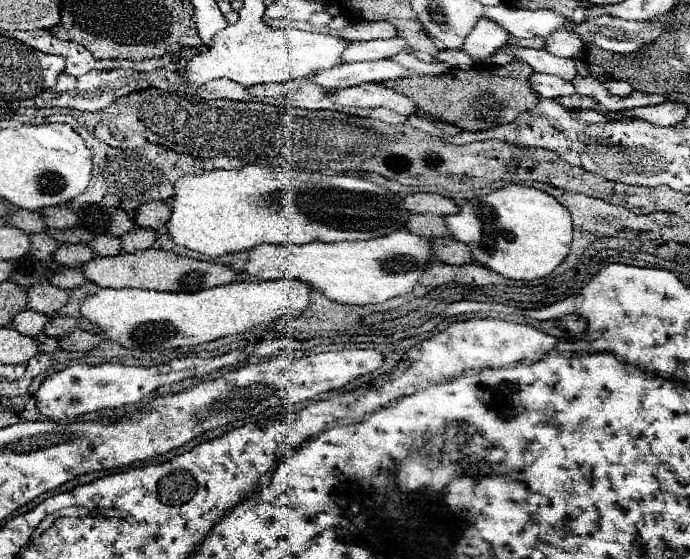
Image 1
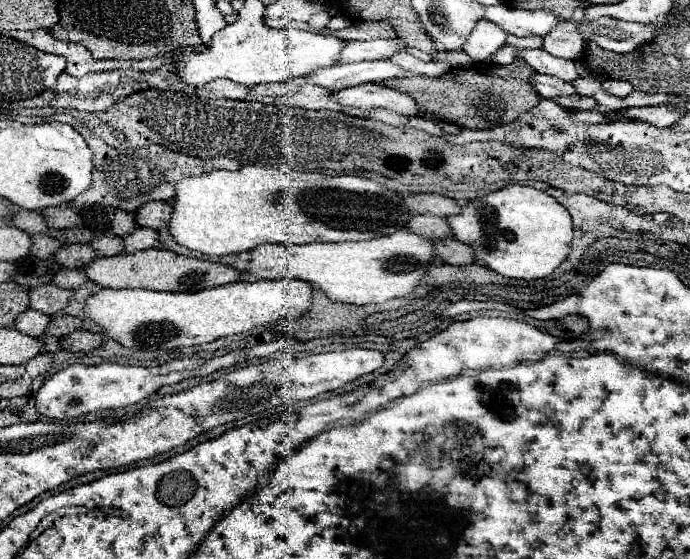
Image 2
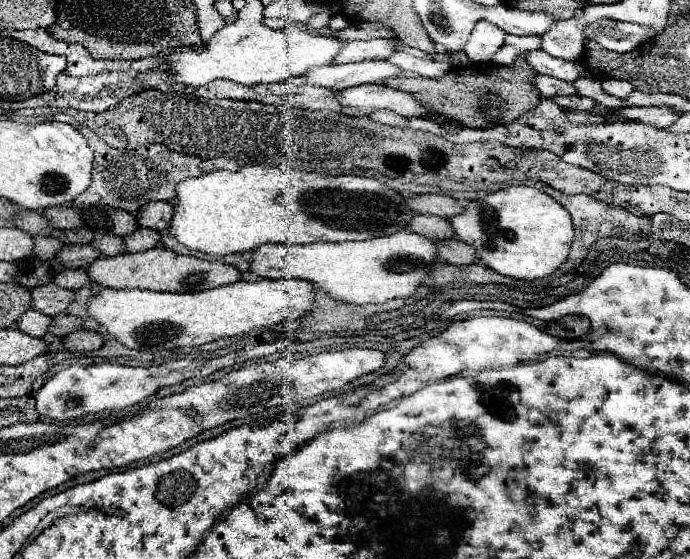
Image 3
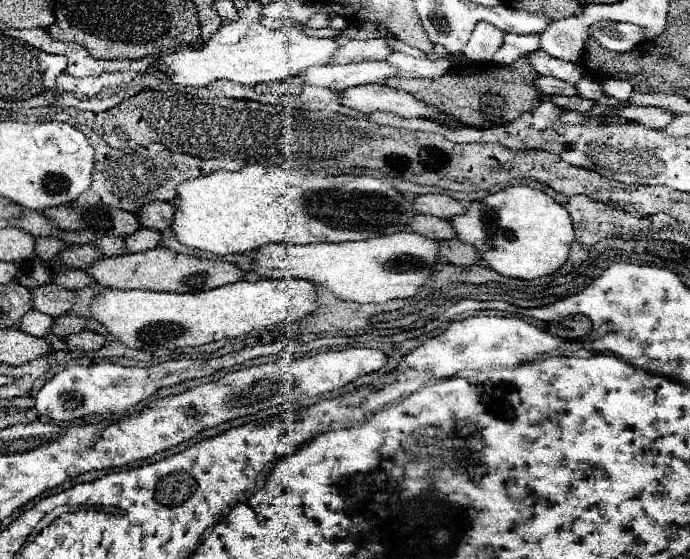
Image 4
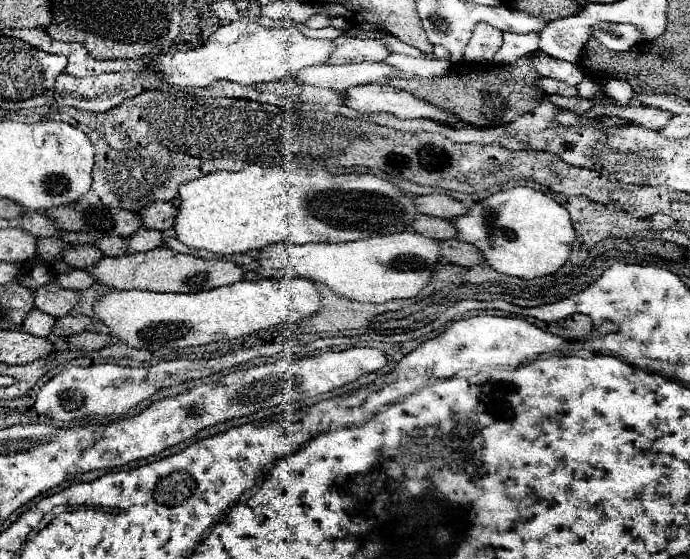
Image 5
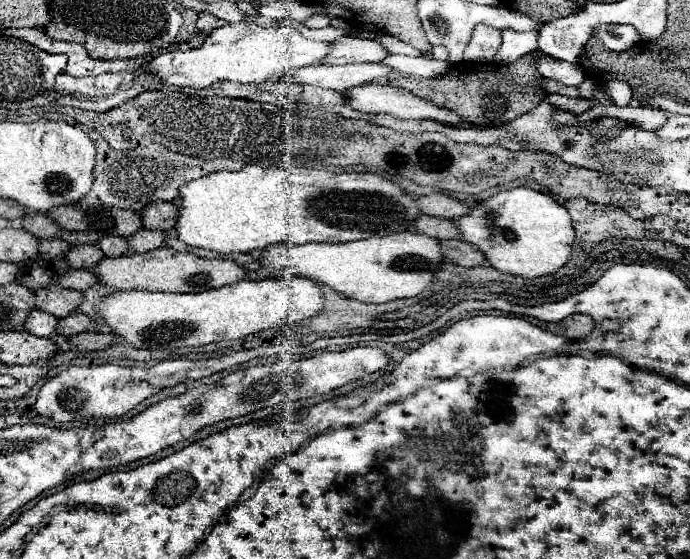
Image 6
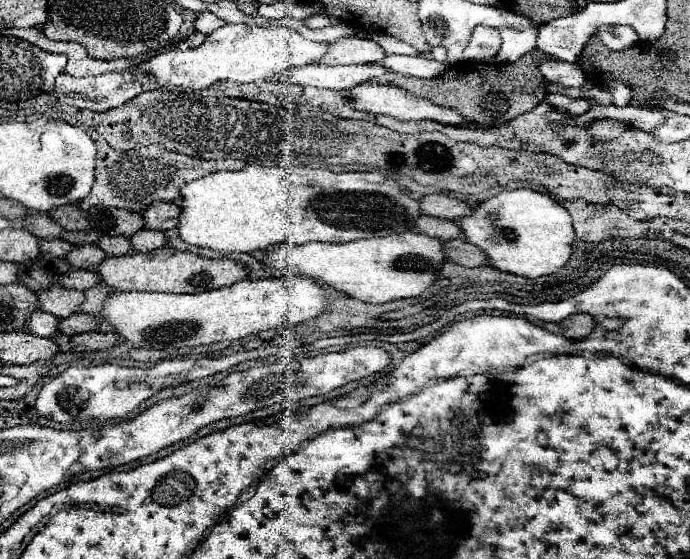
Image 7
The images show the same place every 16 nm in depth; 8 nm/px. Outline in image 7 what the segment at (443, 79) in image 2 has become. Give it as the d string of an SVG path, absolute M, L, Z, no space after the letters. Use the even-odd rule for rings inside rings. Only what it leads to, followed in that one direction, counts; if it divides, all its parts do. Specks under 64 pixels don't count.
M532 50L512 64L486 64L484 66L484 64L472 64L472 62L458 62L454 66L448 66L448 70L438 78L430 78L430 80L396 78L392 84L420 98L426 98L434 104L460 110L460 114L466 116L468 120L484 128L492 128L492 126L510 122L512 118L532 110L548 96L544 76L538 70L538 64L544 58L552 58L552 56L540 50Z

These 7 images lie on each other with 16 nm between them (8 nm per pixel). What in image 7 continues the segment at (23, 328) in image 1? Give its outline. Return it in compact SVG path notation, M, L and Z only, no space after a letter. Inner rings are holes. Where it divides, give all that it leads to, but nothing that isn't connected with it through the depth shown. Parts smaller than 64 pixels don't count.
M34 312L32 318L28 320L28 330L36 336L44 336L44 338L50 338L50 336L56 336L58 334L58 322L60 318L58 316L52 316L48 312Z

